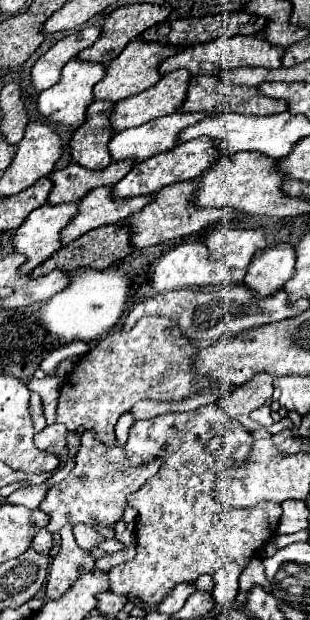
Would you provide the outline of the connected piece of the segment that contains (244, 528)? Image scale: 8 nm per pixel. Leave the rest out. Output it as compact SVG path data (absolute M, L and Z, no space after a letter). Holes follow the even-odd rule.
M199 406L197 410L163 414L149 420L135 422L129 428L129 440L125 446L125 456L133 466L161 458L163 464L159 472L149 478L137 492L129 494L127 504L139 512L135 522L137 554L131 562L119 564L109 572L109 584L115 594L133 594L145 604L161 604L177 584L193 584L201 574L213 576L223 564L235 562L243 570L253 558L259 558L259 550L273 538L273 532L279 526L281 506L275 502L259 502L251 508L231 508L213 502L213 482L219 470L239 467L246 461L254 438L239 422L233 421L219 406ZM213 430L221 434L223 444L217 452L209 452L207 444L213 436Z

